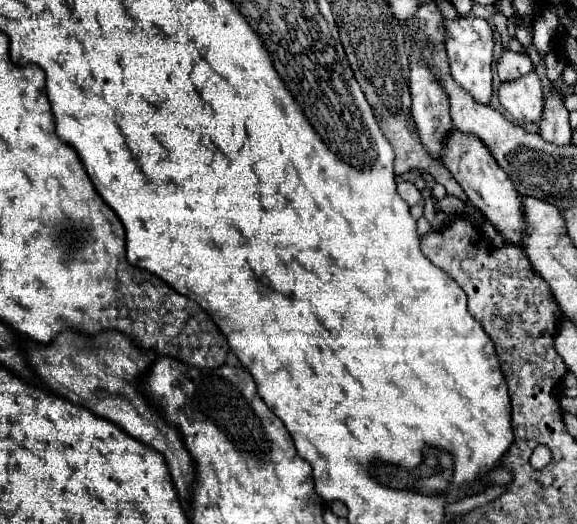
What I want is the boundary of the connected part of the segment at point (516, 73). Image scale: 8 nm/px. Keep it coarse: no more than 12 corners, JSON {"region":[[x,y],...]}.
{"region":[[503,50],[497,62],[501,80],[515,80],[533,70],[531,58]]}

